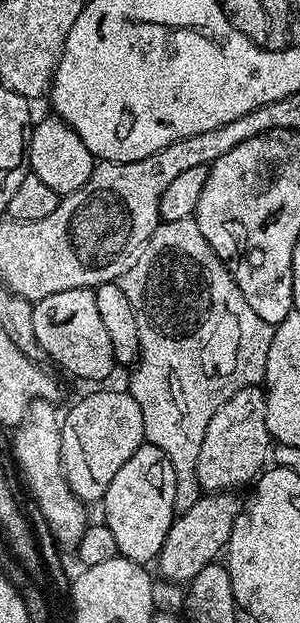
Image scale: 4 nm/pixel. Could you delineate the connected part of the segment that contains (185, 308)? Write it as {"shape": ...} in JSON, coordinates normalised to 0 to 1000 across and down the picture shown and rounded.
{"shape":[[[643,348],[613,355],[530,356],[527,364],[507,374],[507,380],[483,396],[460,404],[443,425],[407,440],[400,449],[413,464],[413,477],[427,477],[440,496],[453,502],[453,528],[467,528],[467,567],[460,579],[430,597],[433,616],[427,626],[433,636],[467,650],[467,663],[480,669],[483,709],[520,714],[547,721],[560,740],[573,740],[573,753],[587,759],[587,804],[580,806],[583,822],[603,823],[653,809],[663,796],[677,793],[673,780],[660,777],[660,761],[653,759],[653,740],[667,734],[667,714],[680,714],[680,695],[693,695],[693,676],[760,637],[773,637],[807,621],[843,621],[870,616],[887,605],[887,581],[893,579],[893,560],[907,554],[913,525],[893,517],[877,515],[863,506],[840,498],[840,490],[813,483],[813,470],[800,470],[793,454],[767,443],[767,433],[730,419],[720,406],[680,387],[680,374],[667,374],[667,361]]]}

